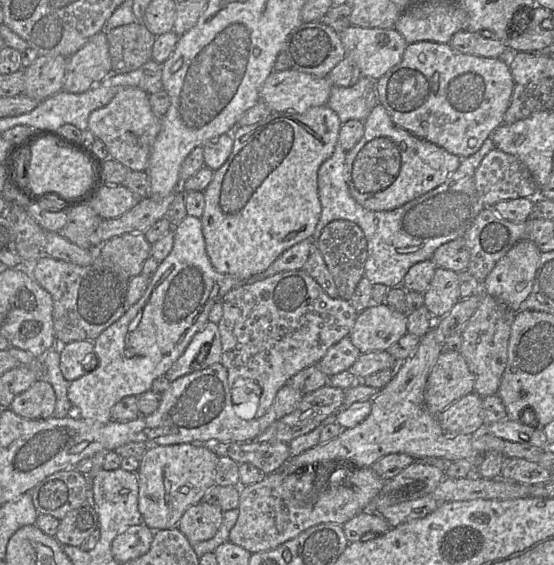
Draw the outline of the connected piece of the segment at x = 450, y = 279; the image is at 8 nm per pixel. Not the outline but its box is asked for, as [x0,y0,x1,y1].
[423,267,461,321]

